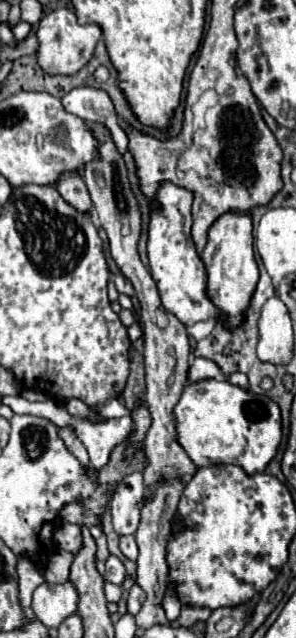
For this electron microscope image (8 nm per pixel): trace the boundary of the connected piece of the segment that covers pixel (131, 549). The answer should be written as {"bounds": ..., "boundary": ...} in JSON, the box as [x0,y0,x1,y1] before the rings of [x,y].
{"bounds":[119,535,137,559],"boundary":[[[127,535],[127,537],[121,537],[121,543],[119,543],[123,555],[127,559],[135,559],[137,557],[137,543],[135,543],[135,537],[133,535]]]}

